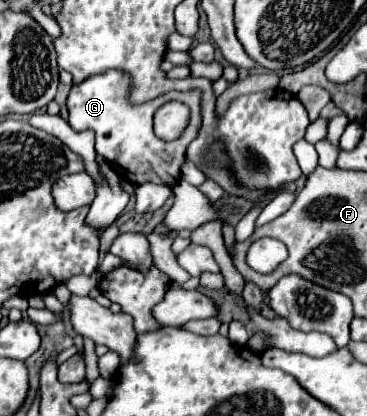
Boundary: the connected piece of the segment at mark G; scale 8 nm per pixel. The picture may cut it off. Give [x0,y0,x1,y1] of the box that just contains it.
[68,70,202,186]

